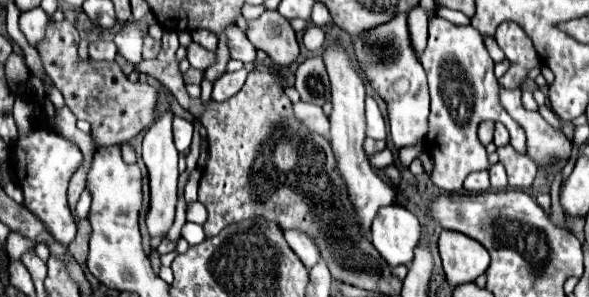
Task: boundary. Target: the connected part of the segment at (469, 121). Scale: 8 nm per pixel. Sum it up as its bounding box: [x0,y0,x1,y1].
[420,17,526,193]

